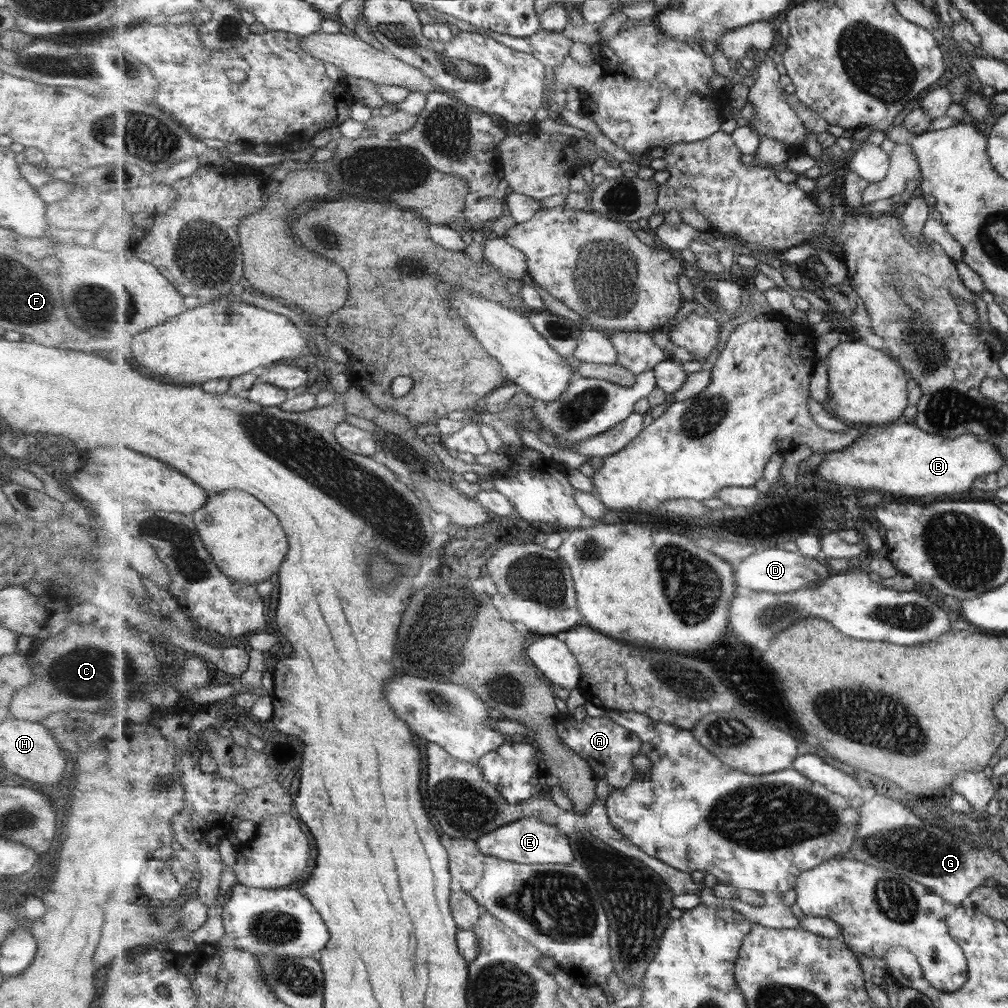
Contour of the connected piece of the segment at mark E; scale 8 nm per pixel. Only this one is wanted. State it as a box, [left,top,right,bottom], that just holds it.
[477,816,576,864]

